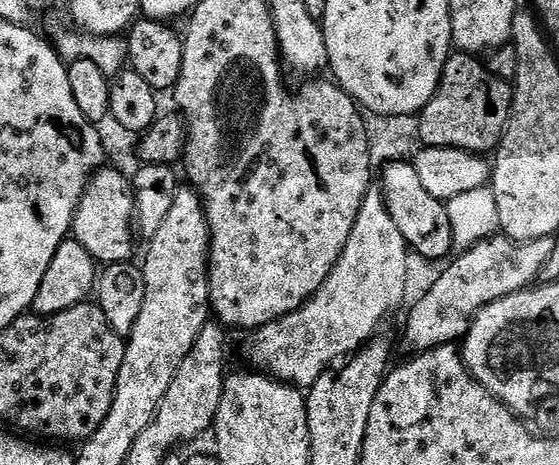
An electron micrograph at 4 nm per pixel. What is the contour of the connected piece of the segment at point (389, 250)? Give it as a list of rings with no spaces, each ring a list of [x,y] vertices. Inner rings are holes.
[[[371,188],[360,209],[360,215],[352,229],[352,235],[336,263],[336,267],[328,275],[328,279],[316,291],[311,301],[287,317],[273,321],[257,330],[254,342],[250,345],[250,361],[255,370],[286,382],[295,387],[309,387],[320,379],[323,373],[331,368],[337,357],[349,358],[367,343],[374,340],[378,329],[406,301],[405,283],[407,282],[407,262],[412,252],[406,244],[404,235],[396,223],[392,223],[390,206],[386,204],[383,190]]]

